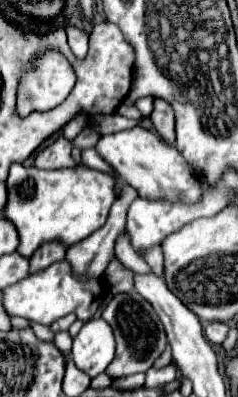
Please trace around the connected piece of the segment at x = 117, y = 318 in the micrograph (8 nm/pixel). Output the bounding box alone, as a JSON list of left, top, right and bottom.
[103,292,167,380]

